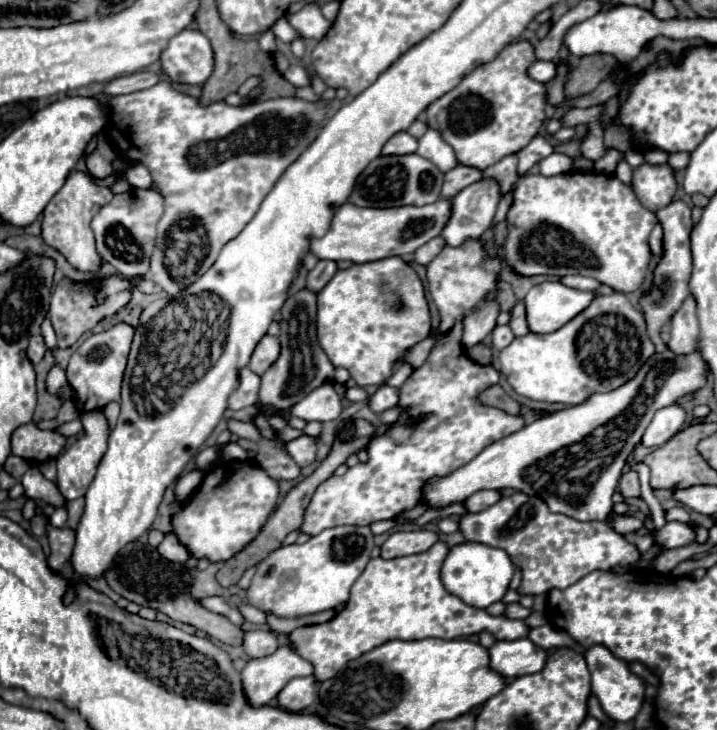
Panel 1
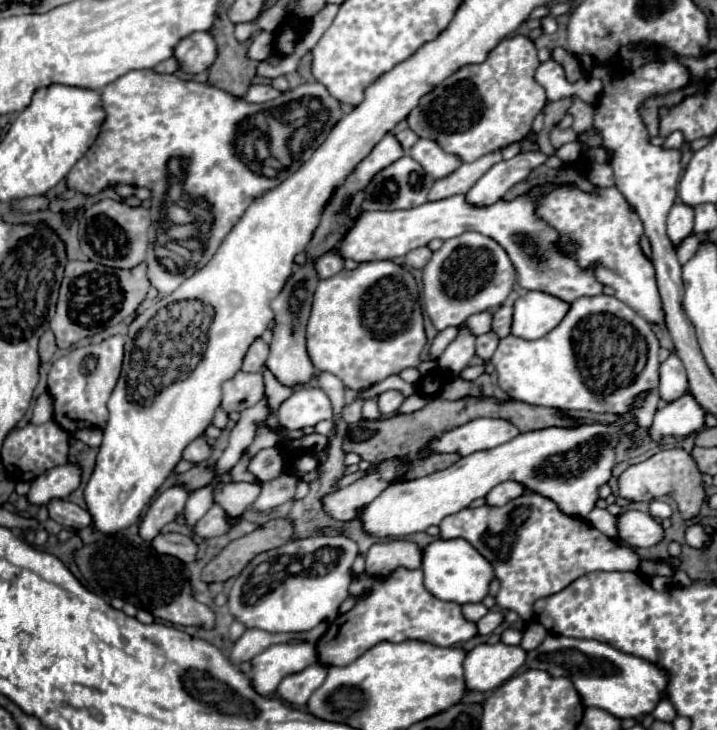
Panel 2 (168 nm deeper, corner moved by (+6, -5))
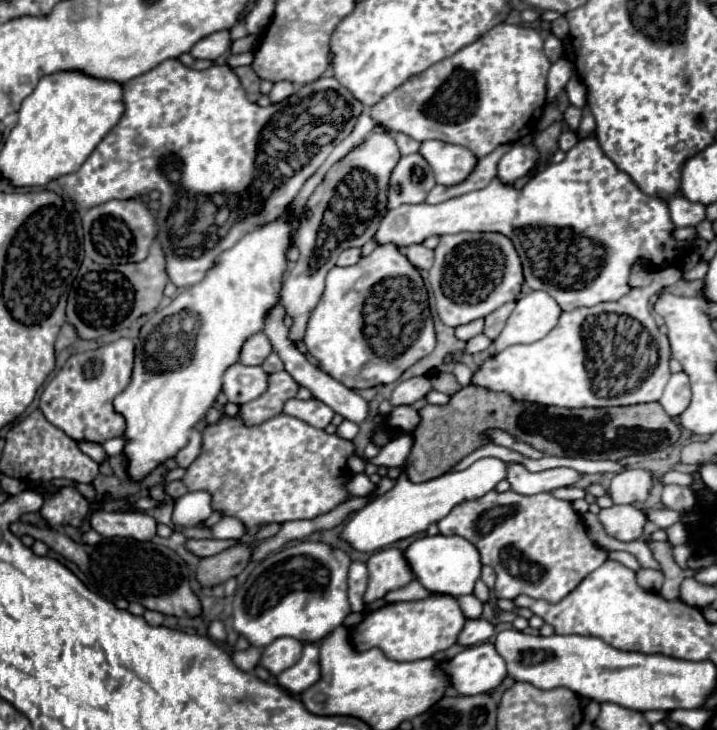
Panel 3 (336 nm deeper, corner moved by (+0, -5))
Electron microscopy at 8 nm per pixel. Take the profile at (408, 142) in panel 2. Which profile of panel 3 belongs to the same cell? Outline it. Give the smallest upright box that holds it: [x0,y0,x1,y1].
[392,133,420,155]

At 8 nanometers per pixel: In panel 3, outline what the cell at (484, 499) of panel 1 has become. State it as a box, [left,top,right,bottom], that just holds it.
[506,463,582,495]

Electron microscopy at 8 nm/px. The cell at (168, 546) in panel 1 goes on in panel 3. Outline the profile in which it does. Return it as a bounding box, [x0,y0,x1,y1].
[186,539,238,557]

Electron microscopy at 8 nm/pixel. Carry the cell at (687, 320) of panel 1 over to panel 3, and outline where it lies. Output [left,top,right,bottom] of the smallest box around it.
[660,373,690,417]

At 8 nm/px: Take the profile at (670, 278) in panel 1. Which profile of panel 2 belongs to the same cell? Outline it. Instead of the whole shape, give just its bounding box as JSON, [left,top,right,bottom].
[668,203,694,247]

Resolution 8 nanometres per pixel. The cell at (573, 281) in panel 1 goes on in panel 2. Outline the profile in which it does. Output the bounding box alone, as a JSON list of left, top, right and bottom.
[338,185,602,303]

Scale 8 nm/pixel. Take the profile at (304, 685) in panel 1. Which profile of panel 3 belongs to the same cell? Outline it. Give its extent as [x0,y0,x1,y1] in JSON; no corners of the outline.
[276,643,320,695]

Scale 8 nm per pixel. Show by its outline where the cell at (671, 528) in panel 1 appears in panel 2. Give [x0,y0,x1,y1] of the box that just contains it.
[618,511,664,547]

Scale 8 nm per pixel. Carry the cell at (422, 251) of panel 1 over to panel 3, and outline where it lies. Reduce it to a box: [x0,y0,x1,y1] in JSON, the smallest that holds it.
[406,245,434,271]

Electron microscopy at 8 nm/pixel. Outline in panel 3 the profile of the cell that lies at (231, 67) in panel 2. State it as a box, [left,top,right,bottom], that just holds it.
[234,67,262,103]

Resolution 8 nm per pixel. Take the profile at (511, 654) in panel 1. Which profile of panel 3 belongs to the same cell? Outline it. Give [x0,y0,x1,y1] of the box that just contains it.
[440,643,506,695]

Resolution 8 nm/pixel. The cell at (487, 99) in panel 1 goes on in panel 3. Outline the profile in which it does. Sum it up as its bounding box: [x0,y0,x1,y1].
[368,23,550,157]

